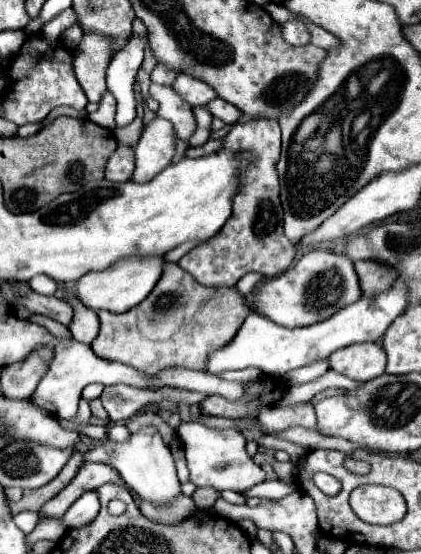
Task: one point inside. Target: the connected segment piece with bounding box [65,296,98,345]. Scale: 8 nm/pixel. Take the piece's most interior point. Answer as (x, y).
(84, 328)

